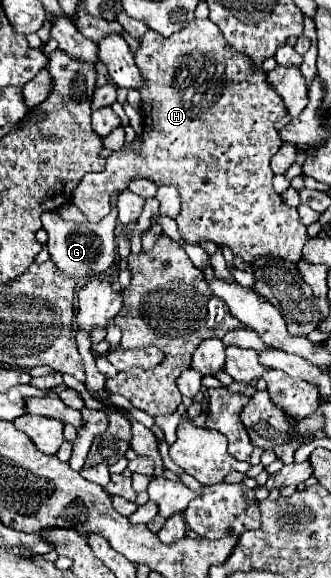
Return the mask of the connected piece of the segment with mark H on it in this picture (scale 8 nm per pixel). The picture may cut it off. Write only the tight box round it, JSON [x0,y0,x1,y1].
[72,18,308,264]

